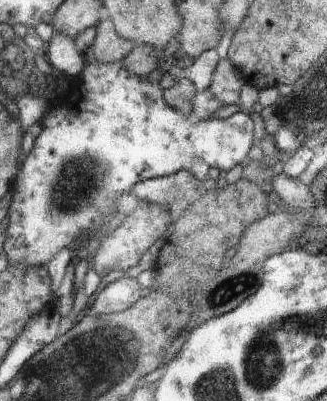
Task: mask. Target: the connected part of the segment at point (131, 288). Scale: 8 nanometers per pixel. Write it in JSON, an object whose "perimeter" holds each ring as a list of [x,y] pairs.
{"perimeter":[[[124,277],[118,279],[98,295],[91,308],[91,315],[120,313],[132,308],[139,300],[144,298],[144,286],[137,278]]]}

